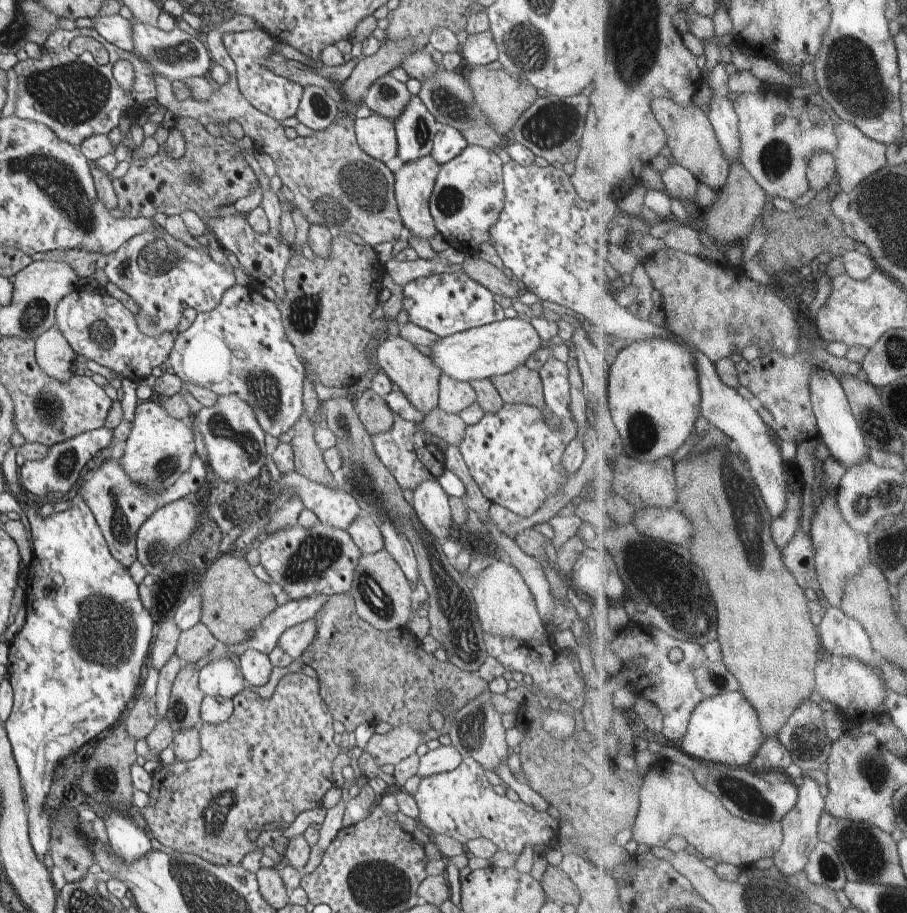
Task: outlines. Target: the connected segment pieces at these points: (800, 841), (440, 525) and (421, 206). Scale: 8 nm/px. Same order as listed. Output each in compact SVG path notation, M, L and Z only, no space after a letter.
M806 778L801 786L801 800L798 807L783 821L785 827L785 844L774 858L783 875L795 876L806 872L815 849L821 844L821 825L827 812L827 797L822 794L820 782L814 778Z
M425 479L413 489L412 507L420 522L428 530L429 537L443 539L451 536L453 524L449 497L436 479Z
M431 155L424 156L415 162L404 163L402 168L394 173L395 200L403 226L417 238L429 241L439 231L433 222L429 210L429 199L438 177L441 166L438 165Z

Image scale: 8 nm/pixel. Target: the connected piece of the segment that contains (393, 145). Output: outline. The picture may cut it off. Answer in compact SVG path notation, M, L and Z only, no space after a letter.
M372 113L368 118L355 119L355 136L365 154L384 165L397 156L397 137L393 120Z

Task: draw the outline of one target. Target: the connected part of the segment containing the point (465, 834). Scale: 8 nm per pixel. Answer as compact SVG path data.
M471 757L455 770L422 779L414 798L419 811L418 825L431 835L451 837L462 846L471 839L489 839L498 850L519 856L525 846L550 848L557 843L556 828L550 826L552 817L522 801L516 803L506 795L498 796L483 768Z

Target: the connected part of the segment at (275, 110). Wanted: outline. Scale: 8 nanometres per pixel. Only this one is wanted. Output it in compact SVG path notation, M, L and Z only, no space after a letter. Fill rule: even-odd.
M254 28L254 31L226 32L223 35L223 44L234 62L240 93L254 108L278 122L297 115L303 96L303 87L286 78L276 76L264 66L264 60L270 58L270 54L274 53L272 48L276 40L267 35L265 31Z

